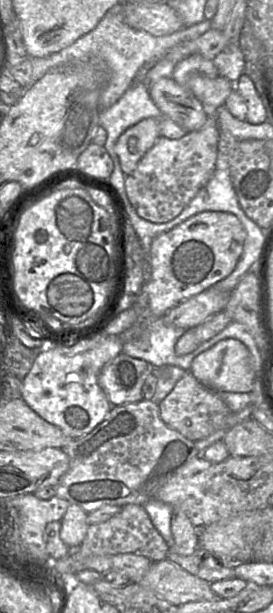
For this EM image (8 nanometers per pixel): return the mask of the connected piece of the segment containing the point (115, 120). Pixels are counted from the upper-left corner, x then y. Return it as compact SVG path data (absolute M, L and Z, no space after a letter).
M144 82L133 83L115 104L101 110L98 124L107 132L104 148L111 159L119 160L114 147L118 137L126 129L143 119L160 118L161 115Z

